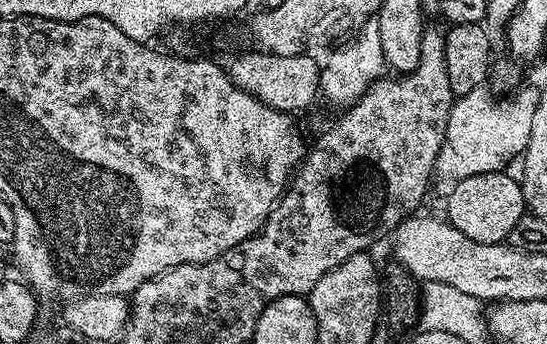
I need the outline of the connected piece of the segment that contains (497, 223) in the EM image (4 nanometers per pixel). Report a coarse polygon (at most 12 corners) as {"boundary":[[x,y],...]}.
{"boundary":[[497,170],[459,178],[445,221],[502,244],[528,207],[521,181]]}

